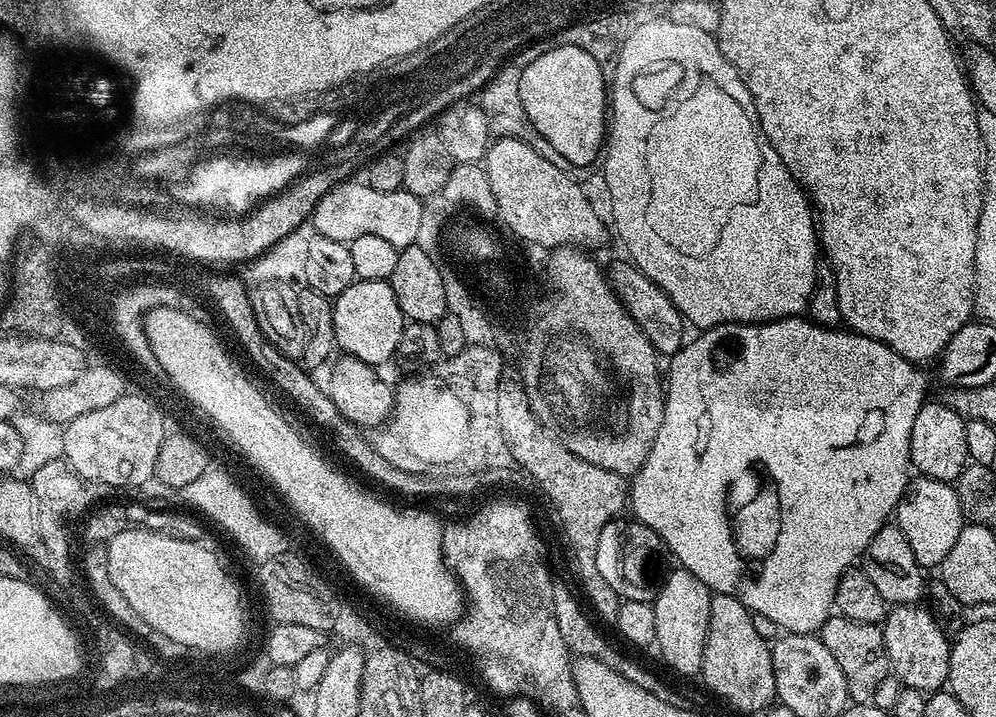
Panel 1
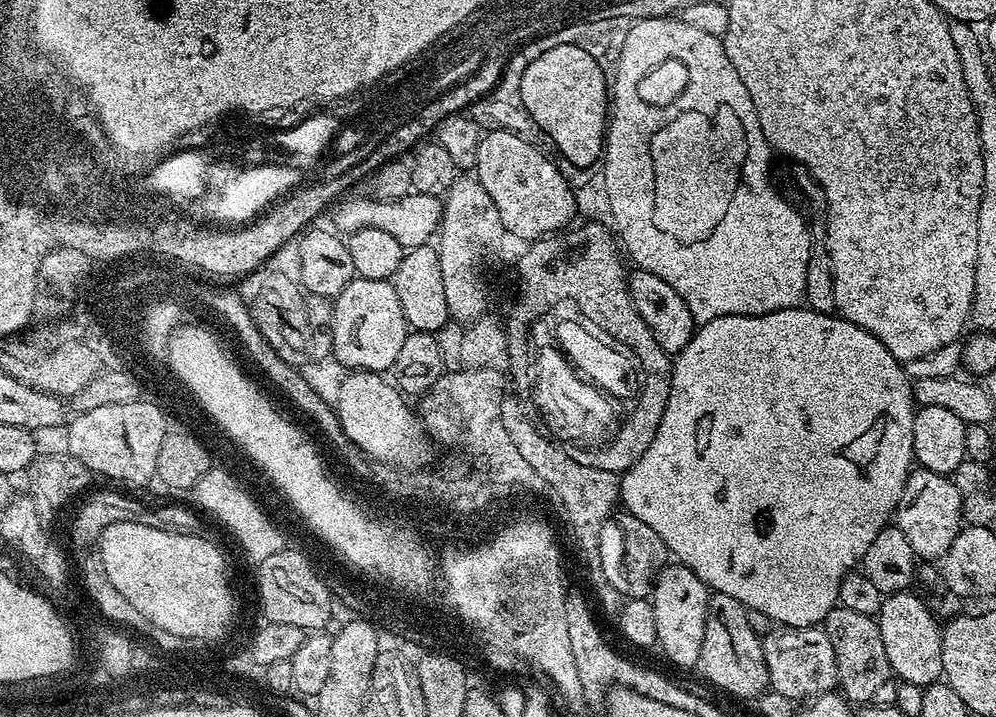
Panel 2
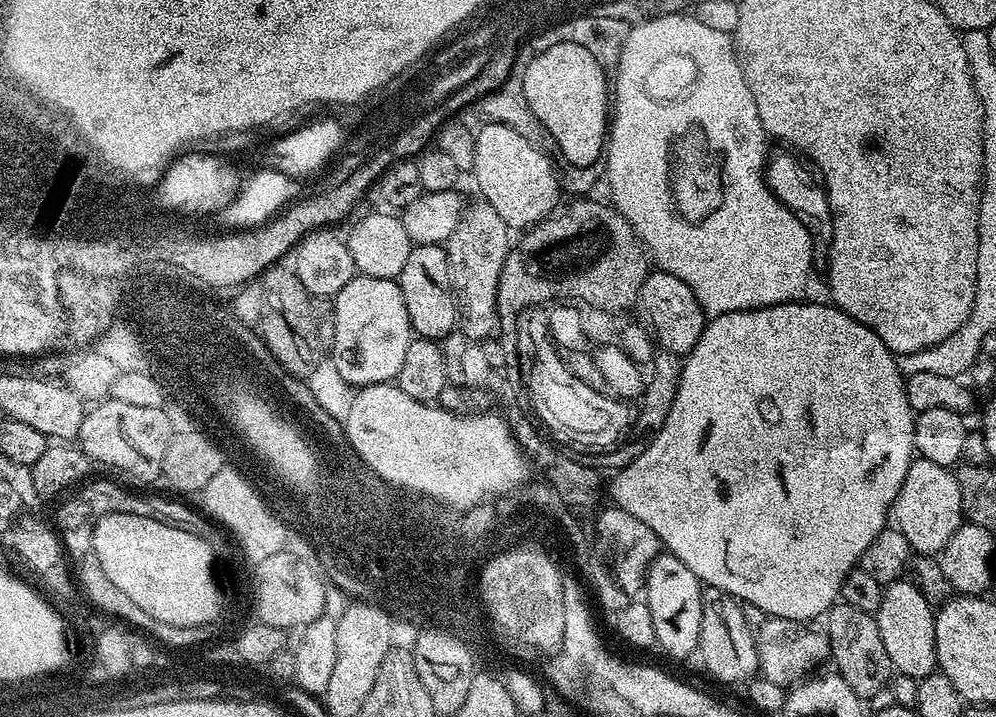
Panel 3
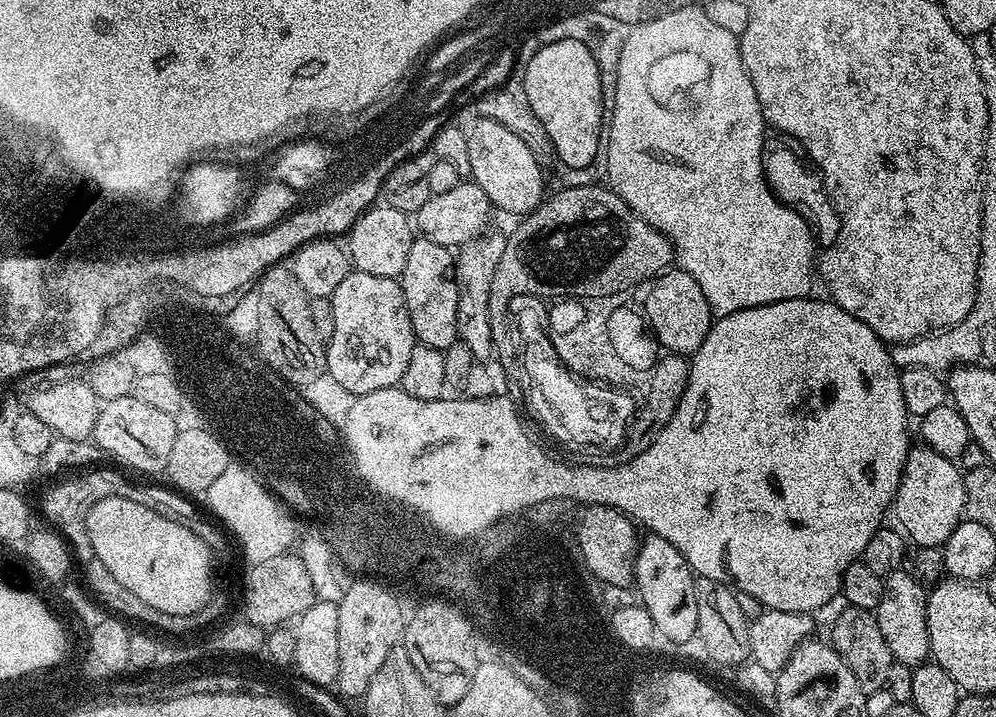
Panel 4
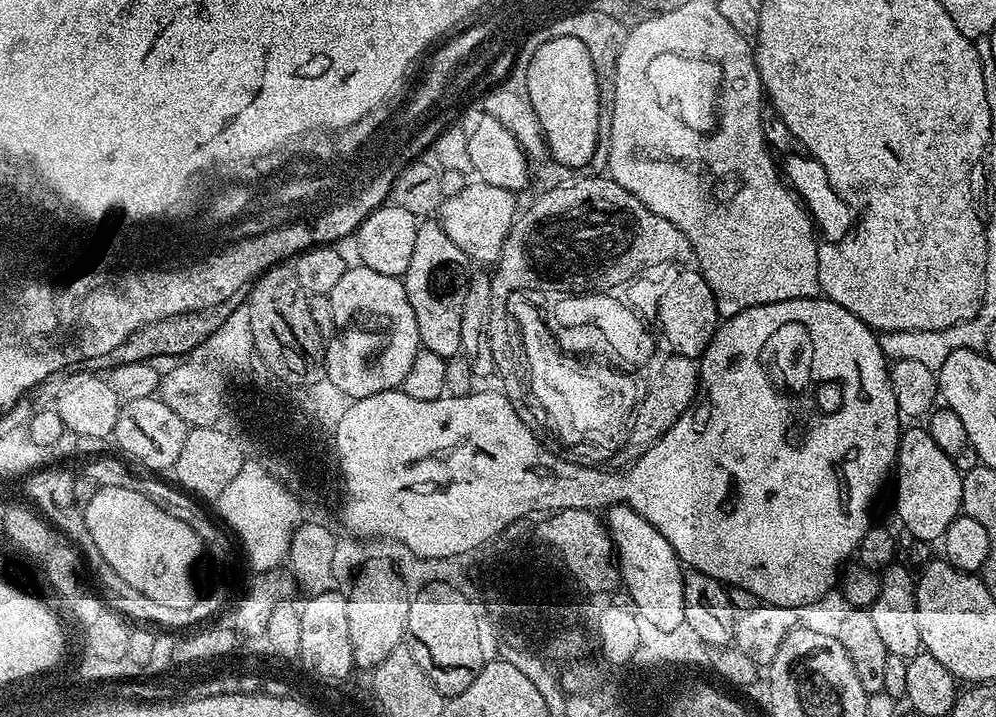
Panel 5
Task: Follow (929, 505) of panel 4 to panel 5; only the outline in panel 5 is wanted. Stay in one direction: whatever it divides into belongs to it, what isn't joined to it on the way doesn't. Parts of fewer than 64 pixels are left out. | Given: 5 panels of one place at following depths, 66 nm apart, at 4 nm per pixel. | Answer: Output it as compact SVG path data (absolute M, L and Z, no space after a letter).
M905 427L900 434L900 449L896 452L896 466L894 469L894 484L896 480L896 516L901 520L902 528L914 534L914 538L929 542L939 541L954 522L954 518L961 515L962 509L962 473L954 466L952 457L947 456L930 438L927 427Z

